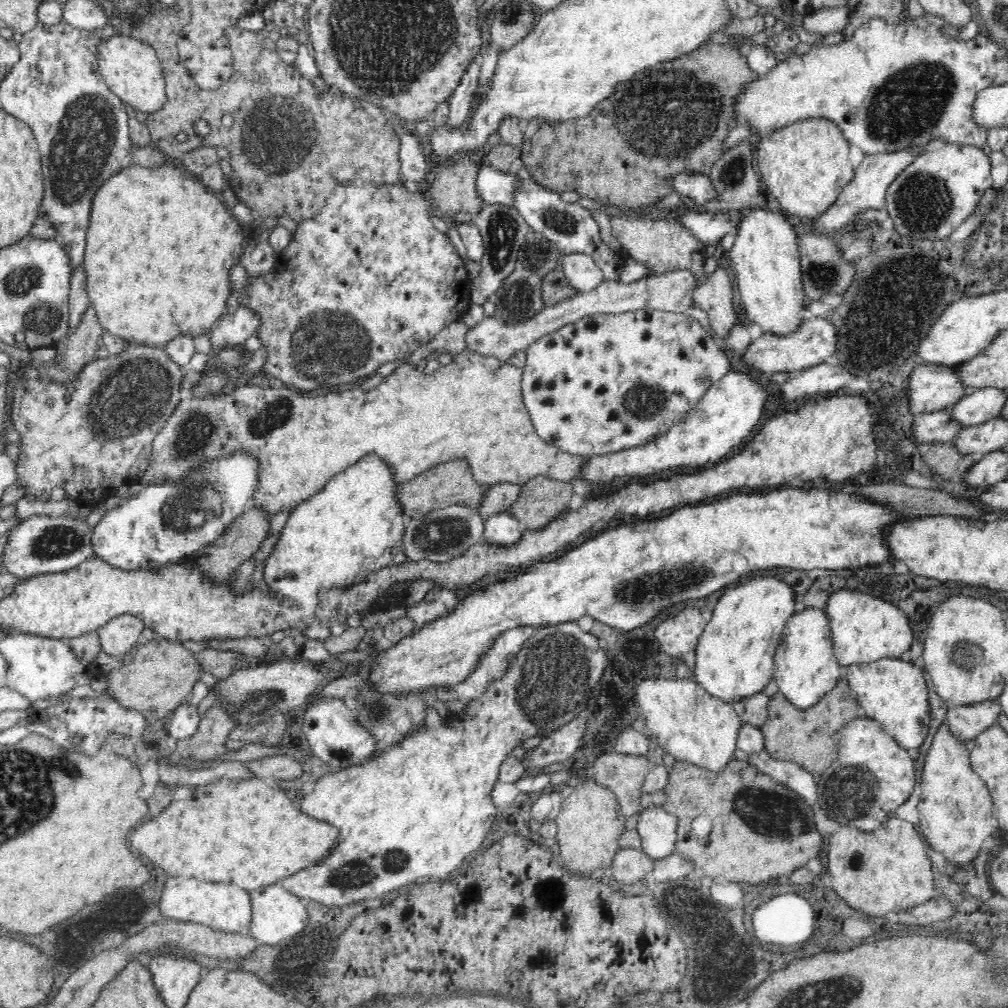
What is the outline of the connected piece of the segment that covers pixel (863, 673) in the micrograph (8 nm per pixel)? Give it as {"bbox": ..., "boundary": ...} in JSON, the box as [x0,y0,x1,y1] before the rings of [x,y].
{"bbox":[843,657,930,751],"boundary":[[[880,657],[875,661],[849,664],[844,671],[843,675],[860,703],[863,716],[882,725],[907,751],[922,745],[930,724],[929,699],[923,669],[912,661]]]}

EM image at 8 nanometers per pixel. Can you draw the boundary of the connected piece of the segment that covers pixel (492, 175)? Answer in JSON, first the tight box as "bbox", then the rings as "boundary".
{"bbox":[477,164,521,205],"boundary":[[[483,164],[479,171],[477,188],[487,204],[514,205],[516,190],[521,184],[518,174]]]}

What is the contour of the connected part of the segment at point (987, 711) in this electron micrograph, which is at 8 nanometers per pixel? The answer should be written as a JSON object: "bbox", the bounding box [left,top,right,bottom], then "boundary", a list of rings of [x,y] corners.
{"bbox":[945,699,1003,742],"boundary":[[[990,699],[967,705],[949,705],[945,720],[958,739],[972,742],[985,728],[998,723],[1000,714],[1003,714],[1002,705],[997,699]]]}

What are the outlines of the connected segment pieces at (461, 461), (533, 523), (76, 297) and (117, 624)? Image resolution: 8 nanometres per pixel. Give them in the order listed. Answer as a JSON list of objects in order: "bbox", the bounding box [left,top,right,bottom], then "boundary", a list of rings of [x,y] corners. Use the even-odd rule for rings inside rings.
[{"bbox":[398,457,489,519],"boundary":[[[456,457],[400,482],[398,497],[400,497],[400,503],[404,507],[404,514],[407,518],[419,519],[431,510],[450,505],[462,505],[478,510],[482,500],[486,498],[489,488],[488,485],[478,483],[466,457]]]},{"bbox":[508,475,573,529],"boundary":[[[536,475],[522,485],[522,496],[508,508],[528,529],[539,529],[573,503],[572,484],[546,475]]]},{"bbox":[62,264,91,340],"boundary":[[[80,264],[80,268],[72,272],[71,280],[72,294],[69,297],[69,317],[65,336],[62,340],[76,332],[76,328],[80,326],[80,322],[84,318],[84,312],[91,306],[86,292],[86,273],[84,273],[83,264]]]},{"bbox":[98,614,146,659],"boundary":[[[126,614],[110,619],[104,627],[98,629],[102,652],[118,659],[131,656],[136,652],[136,642],[142,640],[141,634],[146,628],[138,616]]]}]

